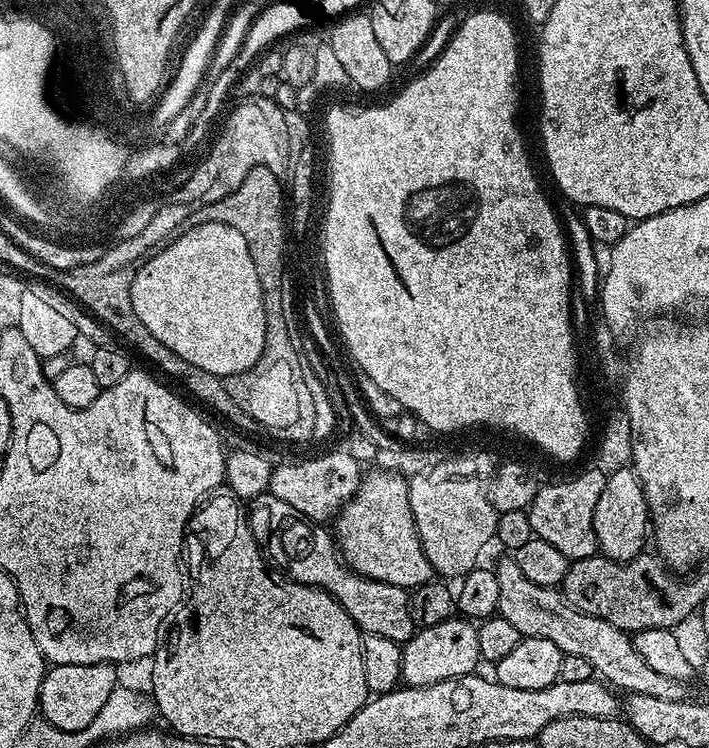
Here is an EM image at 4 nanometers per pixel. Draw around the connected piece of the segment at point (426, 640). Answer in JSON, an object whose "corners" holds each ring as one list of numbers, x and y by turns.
{"corners":[[453,618,419,629,402,644,403,683,410,688,421,688,427,684,446,682,450,678,473,675,477,671,476,664,481,663,476,629,477,625,467,618]]}

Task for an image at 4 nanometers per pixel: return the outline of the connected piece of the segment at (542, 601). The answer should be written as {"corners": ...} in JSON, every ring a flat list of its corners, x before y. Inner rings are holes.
{"corners":[[515,559,500,560,494,564,494,571,498,578,498,615,506,618,518,631,521,637,547,638,562,650,565,656,586,658,590,662,593,673,601,681,607,682,613,689,624,694,650,694,653,698,663,698,669,702,689,699,689,685,683,680,666,678,657,674,638,654,632,645,632,636,618,630,618,626,610,626,602,618,594,618,590,614,571,608,568,601,555,588,538,586,518,570]]}

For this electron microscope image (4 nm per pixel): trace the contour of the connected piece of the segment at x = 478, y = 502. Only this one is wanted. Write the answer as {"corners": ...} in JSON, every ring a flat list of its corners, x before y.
{"corners":[[476,452,473,456,456,456,453,460,441,459,440,464,431,468,429,472,414,474,408,480,410,510,414,514,416,529,433,573,439,574,441,577,462,578,477,567,479,560,476,559,483,554,484,547,488,543,490,545,493,543,498,513,492,505,488,489,492,477,496,475,497,467,497,461,492,461,490,453]]}

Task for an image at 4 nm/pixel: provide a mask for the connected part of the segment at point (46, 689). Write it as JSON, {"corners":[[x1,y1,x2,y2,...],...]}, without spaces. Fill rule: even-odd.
{"corners":[[54,664,45,671,40,687,39,715,48,724,53,724,63,732,86,730,98,710,106,706,106,698,114,694,118,686,118,672,115,664]]}

